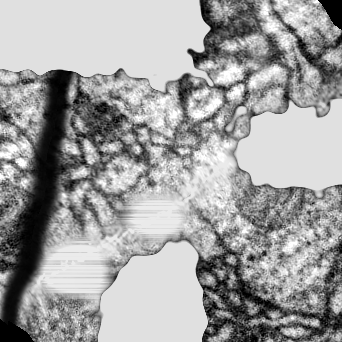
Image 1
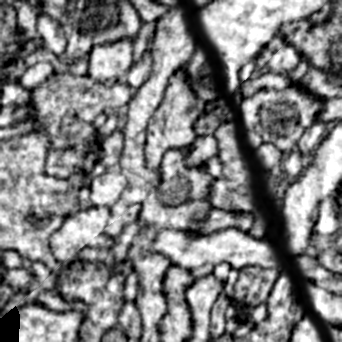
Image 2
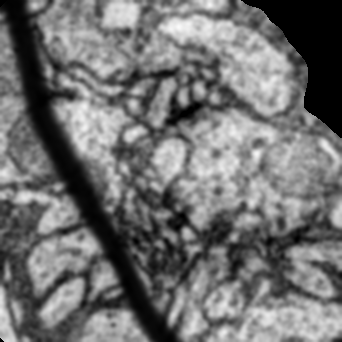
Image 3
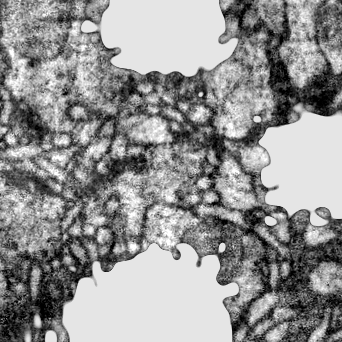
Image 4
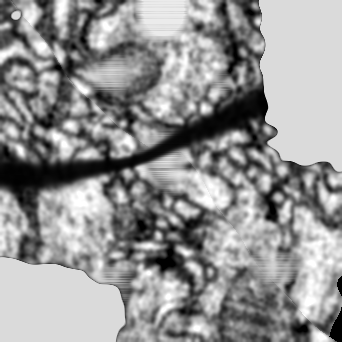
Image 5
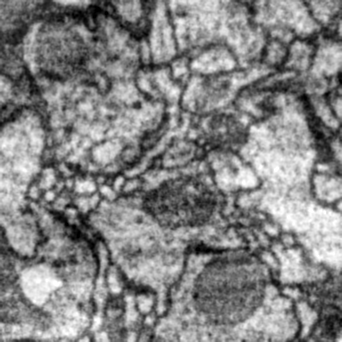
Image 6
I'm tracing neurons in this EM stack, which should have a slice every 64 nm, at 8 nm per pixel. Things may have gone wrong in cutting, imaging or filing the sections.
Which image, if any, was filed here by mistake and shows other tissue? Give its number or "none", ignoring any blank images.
2

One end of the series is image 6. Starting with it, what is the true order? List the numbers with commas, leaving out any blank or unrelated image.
6, 3, 1, 4, 5

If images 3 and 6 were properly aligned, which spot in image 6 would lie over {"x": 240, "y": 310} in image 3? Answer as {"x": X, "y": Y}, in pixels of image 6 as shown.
{"x": 214, "y": 36}

